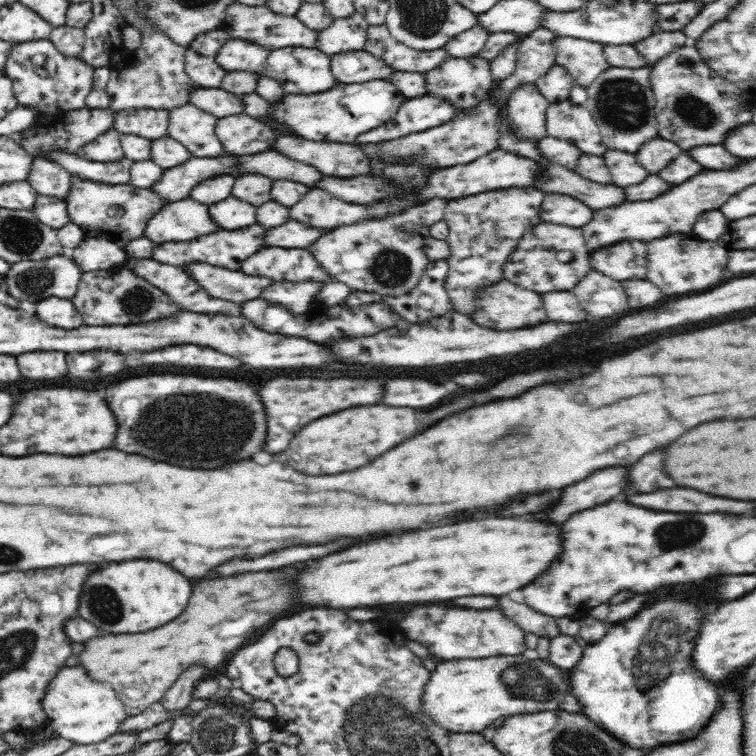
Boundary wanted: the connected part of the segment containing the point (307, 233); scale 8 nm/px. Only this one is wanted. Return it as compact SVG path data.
M290 220L278 228L266 230L264 244L266 246L280 246L280 248L308 248L324 232L326 231L308 228L296 220Z

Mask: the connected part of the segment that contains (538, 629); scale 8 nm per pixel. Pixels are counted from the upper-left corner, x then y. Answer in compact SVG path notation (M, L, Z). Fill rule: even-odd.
M508 596L500 598L500 610L504 610L512 620L524 629L528 634L534 634L540 638L551 638L562 636L562 633L554 621L555 617L542 614L526 603L514 602Z

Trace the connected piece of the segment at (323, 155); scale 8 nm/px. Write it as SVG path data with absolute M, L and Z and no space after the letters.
M277 135L274 152L316 167L323 176L350 178L370 173L370 159L354 143L323 143L298 136Z

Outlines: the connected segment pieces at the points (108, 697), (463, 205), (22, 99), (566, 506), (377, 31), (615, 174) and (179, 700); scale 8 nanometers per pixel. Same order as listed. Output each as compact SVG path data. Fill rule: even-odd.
M80 666L60 668L44 690L41 705L49 726L62 738L78 745L96 744L110 738L127 718L125 706L114 688L106 682L92 680Z
M504 188L504 190L498 189L450 200L443 214L449 230L446 242L450 247L448 258L446 258L449 271L444 280L444 287L454 306L453 310L465 315L470 314L474 310L476 290L484 289L484 286L503 279L501 268L504 260L508 260L508 256L512 254L528 228L542 223L538 216L542 200L544 200L544 192L534 190L534 188Z
M36 40L13 44L2 72L13 85L12 93L18 105L34 109L36 114L54 116L60 111L80 110L86 107L87 96L93 89L94 70L95 67L86 64L82 59L61 55L50 40Z
M622 466L604 468L600 472L594 472L586 480L564 488L564 494L562 494L564 498L558 502L558 506L554 506L548 512L548 520L552 520L552 524L560 524L560 522L566 522L568 516L574 512L612 500L614 496L626 490L628 472L630 468L622 468Z
M385 24L370 25L364 51L384 60L392 70L428 72L438 68L449 56L446 50L416 51L397 42Z
M610 152L606 158L606 166L612 174L612 182L616 186L628 186L628 184L638 184L644 182L648 172L636 164L632 154L626 152Z
M198 665L187 668L179 679L166 691L166 694L161 698L161 703L167 713L186 711L186 707L193 698L193 690L196 682L205 676L204 667Z

